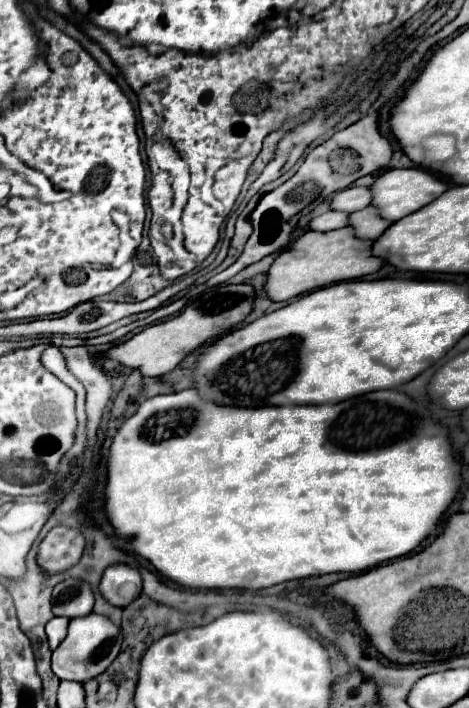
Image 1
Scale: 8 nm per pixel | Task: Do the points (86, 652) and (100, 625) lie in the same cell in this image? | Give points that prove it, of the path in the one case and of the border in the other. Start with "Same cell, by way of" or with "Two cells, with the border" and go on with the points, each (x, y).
Same cell, by way of (95, 639)

